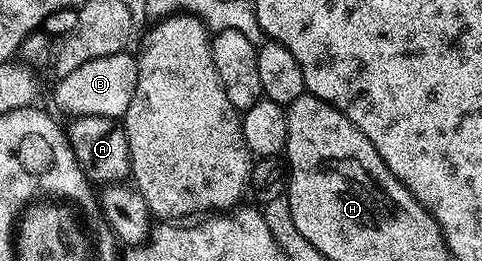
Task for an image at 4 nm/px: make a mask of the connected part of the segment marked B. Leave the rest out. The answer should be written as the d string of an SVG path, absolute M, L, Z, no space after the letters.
M125 50L118 54L110 54L106 58L94 58L90 62L82 62L82 66L78 66L78 70L70 70L70 74L59 77L55 82L56 84L56 104L64 112L69 112L69 117L75 118L77 116L105 116L111 120L122 118L126 114L126 110L130 106L130 98L134 98L134 86L138 86L138 66L136 65L137 57L131 56L131 51Z

